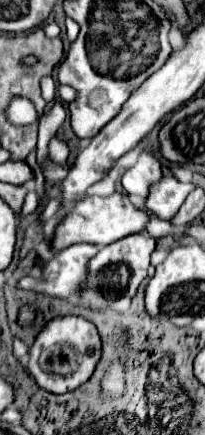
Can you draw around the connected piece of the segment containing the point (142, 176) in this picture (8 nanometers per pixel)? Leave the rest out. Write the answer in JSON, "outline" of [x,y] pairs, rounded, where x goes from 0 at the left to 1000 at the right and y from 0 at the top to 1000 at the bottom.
{"outline":[[[698,345],[678,354],[668,377],[600,400],[600,432],[620,437],[620,446],[668,446],[698,460],[717,460],[727,432],[756,418],[776,418],[776,409],[785,409],[776,368],[746,363],[746,354],[727,345]]]}

